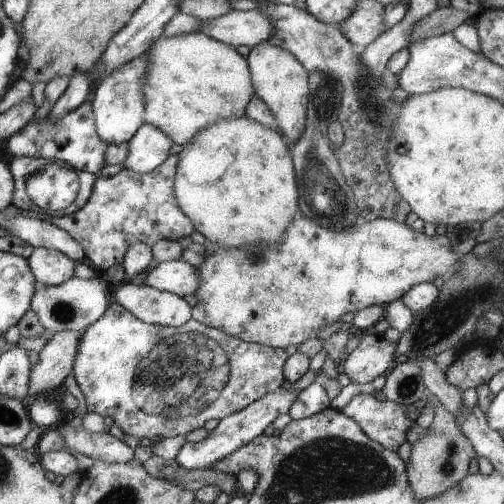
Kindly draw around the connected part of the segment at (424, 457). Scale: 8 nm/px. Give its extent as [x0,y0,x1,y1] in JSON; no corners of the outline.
[406,406,479,502]

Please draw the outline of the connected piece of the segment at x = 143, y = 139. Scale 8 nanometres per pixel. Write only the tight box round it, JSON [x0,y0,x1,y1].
[123,122,174,174]

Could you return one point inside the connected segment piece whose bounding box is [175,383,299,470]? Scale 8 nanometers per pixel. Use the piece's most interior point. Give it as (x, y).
(235, 430)

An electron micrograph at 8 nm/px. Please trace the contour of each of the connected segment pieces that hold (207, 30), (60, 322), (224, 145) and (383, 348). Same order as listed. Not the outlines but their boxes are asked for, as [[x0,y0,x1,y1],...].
[[198,9,274,46],[31,274,113,333],[175,115,298,248],[343,330,397,384]]

